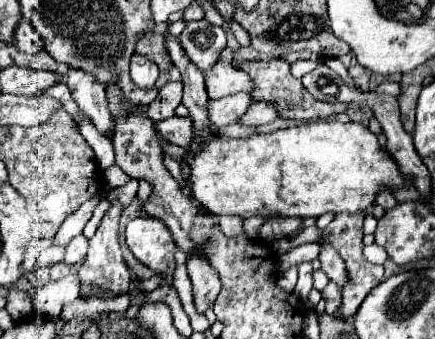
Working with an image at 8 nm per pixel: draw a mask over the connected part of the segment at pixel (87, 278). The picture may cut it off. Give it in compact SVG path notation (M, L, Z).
M112 200L112 208L106 212L106 216L100 222L100 228L96 230L96 234L90 240L90 248L88 248L88 256L84 260L84 264L78 270L78 278L80 278L80 298L88 300L88 298L98 298L98 290L108 292L112 296L122 296L128 292L130 288L130 272L122 260L122 252L120 252L120 244L118 244L118 220L122 216L122 206L118 200Z

